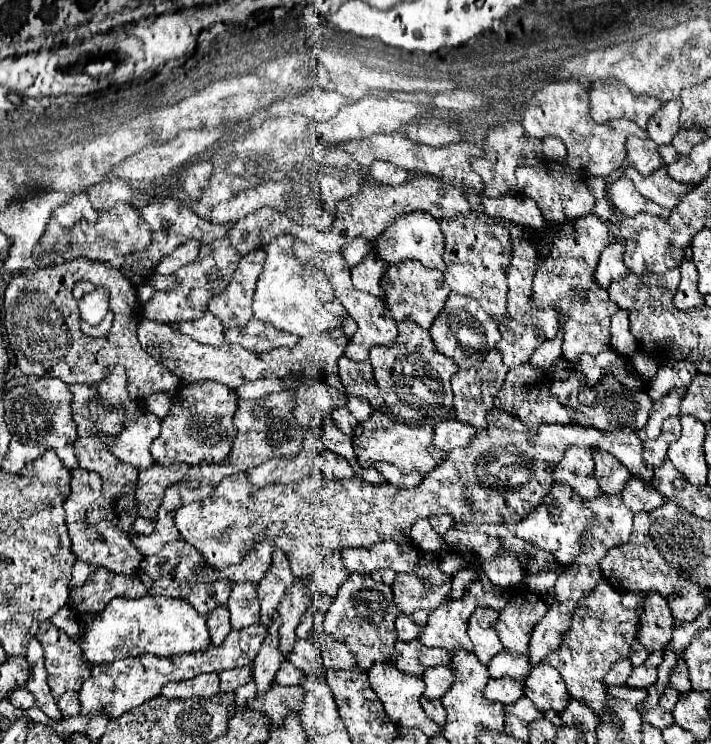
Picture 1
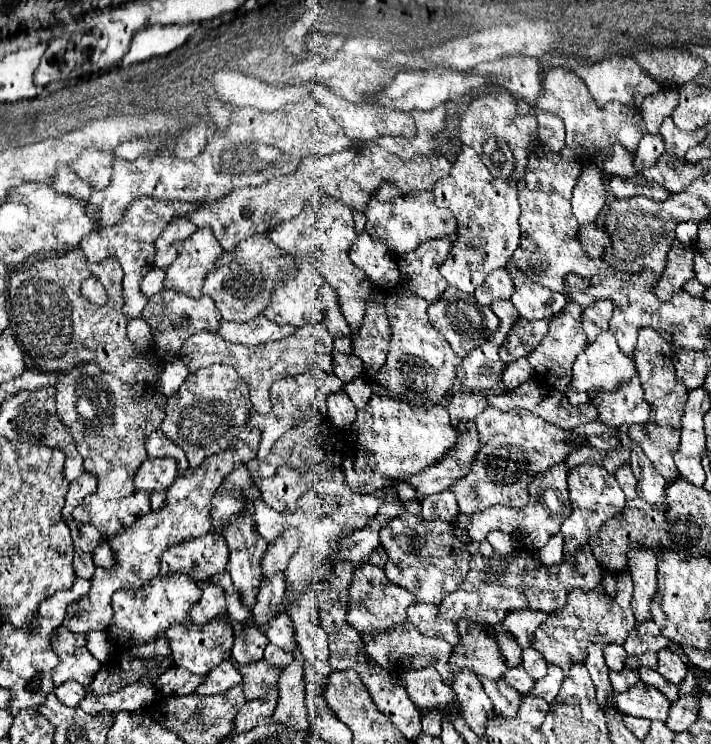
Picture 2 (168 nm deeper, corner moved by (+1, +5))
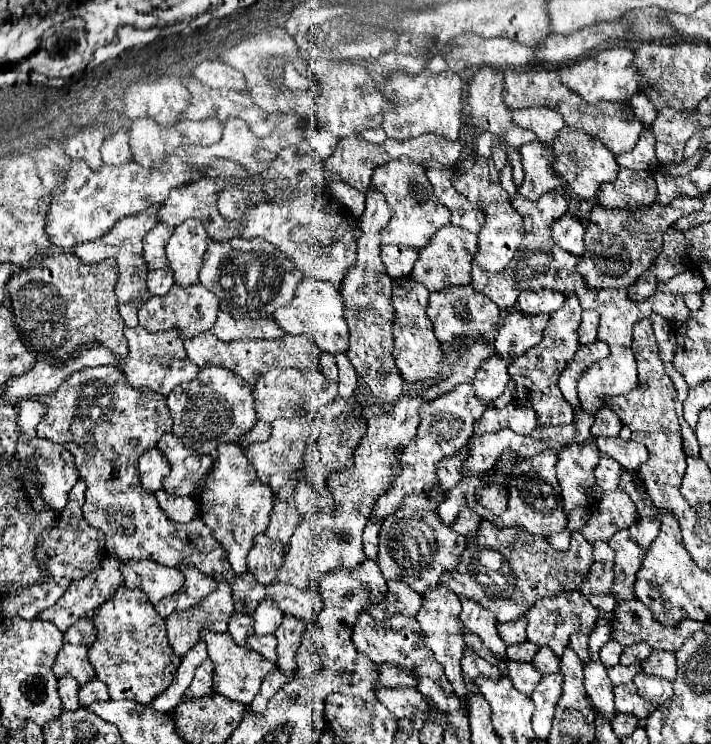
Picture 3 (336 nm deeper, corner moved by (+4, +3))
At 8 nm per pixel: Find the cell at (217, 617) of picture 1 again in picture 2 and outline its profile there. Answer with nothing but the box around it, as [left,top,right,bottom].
[188,583,226,623]

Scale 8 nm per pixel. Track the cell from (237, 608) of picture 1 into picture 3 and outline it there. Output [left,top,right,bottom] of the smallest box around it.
[201,443,275,575]

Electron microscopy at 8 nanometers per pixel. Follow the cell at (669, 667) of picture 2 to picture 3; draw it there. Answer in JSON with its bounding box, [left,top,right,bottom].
[641,651,677,681]

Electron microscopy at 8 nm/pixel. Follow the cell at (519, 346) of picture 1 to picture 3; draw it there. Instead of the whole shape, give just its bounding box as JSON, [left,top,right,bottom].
[493,311,549,357]

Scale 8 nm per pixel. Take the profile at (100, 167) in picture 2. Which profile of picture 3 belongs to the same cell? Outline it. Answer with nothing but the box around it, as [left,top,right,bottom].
[65,127,103,171]

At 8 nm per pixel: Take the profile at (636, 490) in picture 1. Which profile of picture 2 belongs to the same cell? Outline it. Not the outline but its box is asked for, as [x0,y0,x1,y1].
[616,465,636,499]

